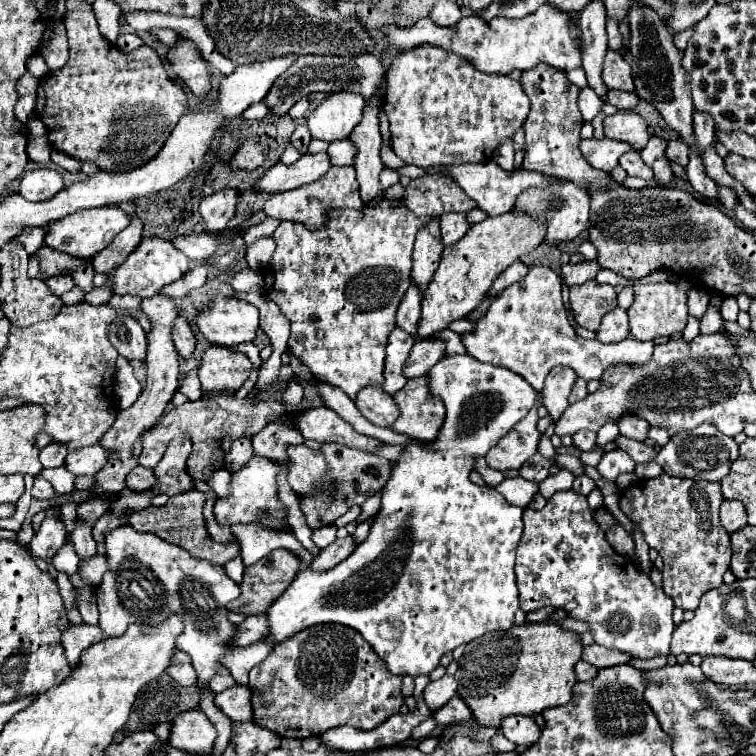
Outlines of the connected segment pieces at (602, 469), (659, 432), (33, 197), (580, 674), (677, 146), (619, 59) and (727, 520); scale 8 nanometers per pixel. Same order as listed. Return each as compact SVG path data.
M614 449L610 453L602 455L602 461L598 463L598 473L600 477L614 481L620 473L632 473L636 467L636 463L632 461L632 457L628 453L624 453L622 449Z
M650 427L648 431L648 439L652 439L656 445L666 445L670 441L670 433L668 429L660 429L660 427Z
M56 169L26 171L20 183L20 195L28 201L46 201L64 187L62 175Z
M578 661L574 671L576 671L576 679L578 679L578 681L590 681L590 679L596 675L598 669L592 667L592 665L586 663L586 661Z
M668 141L668 147L666 147L666 157L674 163L678 163L680 167L686 167L688 165L688 145L684 141Z
M608 47L608 53L604 57L604 73L602 81L610 89L622 89L622 91L634 91L634 81L632 81L632 71L626 59Z
M724 501L722 509L720 509L720 521L728 533L734 533L736 529L744 527L746 525L746 509L744 509L742 501Z

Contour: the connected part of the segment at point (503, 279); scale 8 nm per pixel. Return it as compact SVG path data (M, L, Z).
M520 261L512 263L504 273L500 273L500 277L498 277L498 279L494 281L494 285L490 287L490 293L488 293L488 295L498 295L498 293L502 293L508 285L520 281L526 273L528 273L528 267L526 267L524 263L520 263Z

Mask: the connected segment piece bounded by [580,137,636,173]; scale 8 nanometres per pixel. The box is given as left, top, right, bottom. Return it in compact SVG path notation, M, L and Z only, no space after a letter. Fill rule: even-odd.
M592 137L592 139L580 139L580 151L594 169L610 173L618 165L620 155L628 151L636 151L636 149L632 149L632 145L628 145L626 141L612 141L608 137L604 139Z

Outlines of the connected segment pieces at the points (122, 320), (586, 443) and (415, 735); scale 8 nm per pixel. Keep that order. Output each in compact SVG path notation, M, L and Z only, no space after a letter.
M118 317L108 331L116 351L128 361L144 361L146 333L134 317Z
M578 431L574 435L574 445L580 451L592 451L596 447L596 433L594 431Z
M430 717L430 719L426 719L426 721L422 721L414 731L412 731L412 739L414 741L418 741L418 739L424 739L424 737L428 737L432 731L436 729L436 721Z

